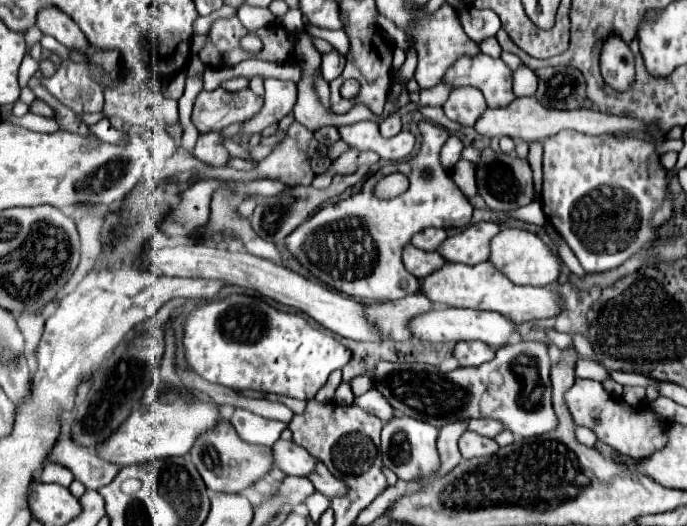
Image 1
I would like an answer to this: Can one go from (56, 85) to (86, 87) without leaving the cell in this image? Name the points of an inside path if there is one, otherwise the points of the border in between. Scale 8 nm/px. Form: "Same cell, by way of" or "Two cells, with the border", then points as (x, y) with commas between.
Same cell, by way of (59, 95)

